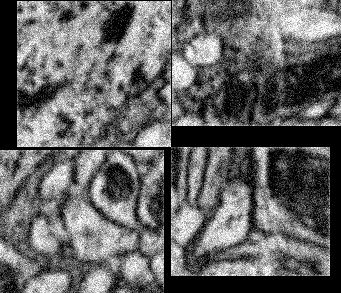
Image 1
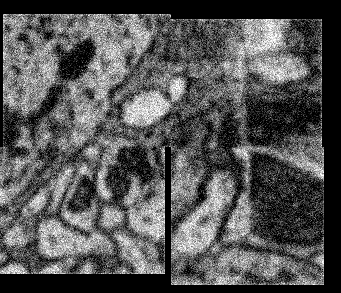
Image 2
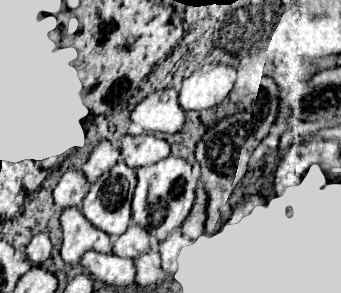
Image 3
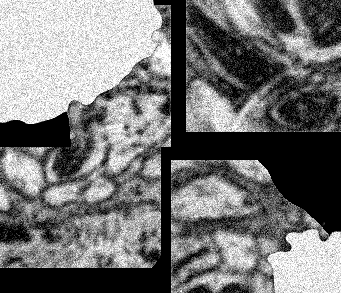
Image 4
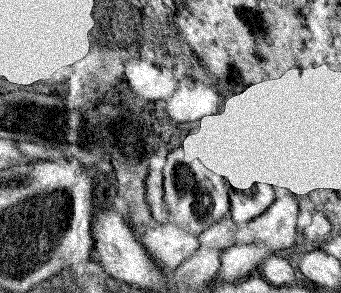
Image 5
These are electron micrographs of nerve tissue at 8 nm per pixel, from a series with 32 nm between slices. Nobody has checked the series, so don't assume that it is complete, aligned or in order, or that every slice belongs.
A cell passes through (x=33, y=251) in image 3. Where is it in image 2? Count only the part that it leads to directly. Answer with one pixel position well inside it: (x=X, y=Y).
(x=14, y=237)

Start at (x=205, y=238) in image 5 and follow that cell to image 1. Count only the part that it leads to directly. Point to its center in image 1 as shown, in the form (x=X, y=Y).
(x=150, y=242)

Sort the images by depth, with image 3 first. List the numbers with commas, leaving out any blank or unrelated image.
3, 4, 5, 1, 2

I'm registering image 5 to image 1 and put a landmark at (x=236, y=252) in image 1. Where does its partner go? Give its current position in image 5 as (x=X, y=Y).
(x=111, y=284)

